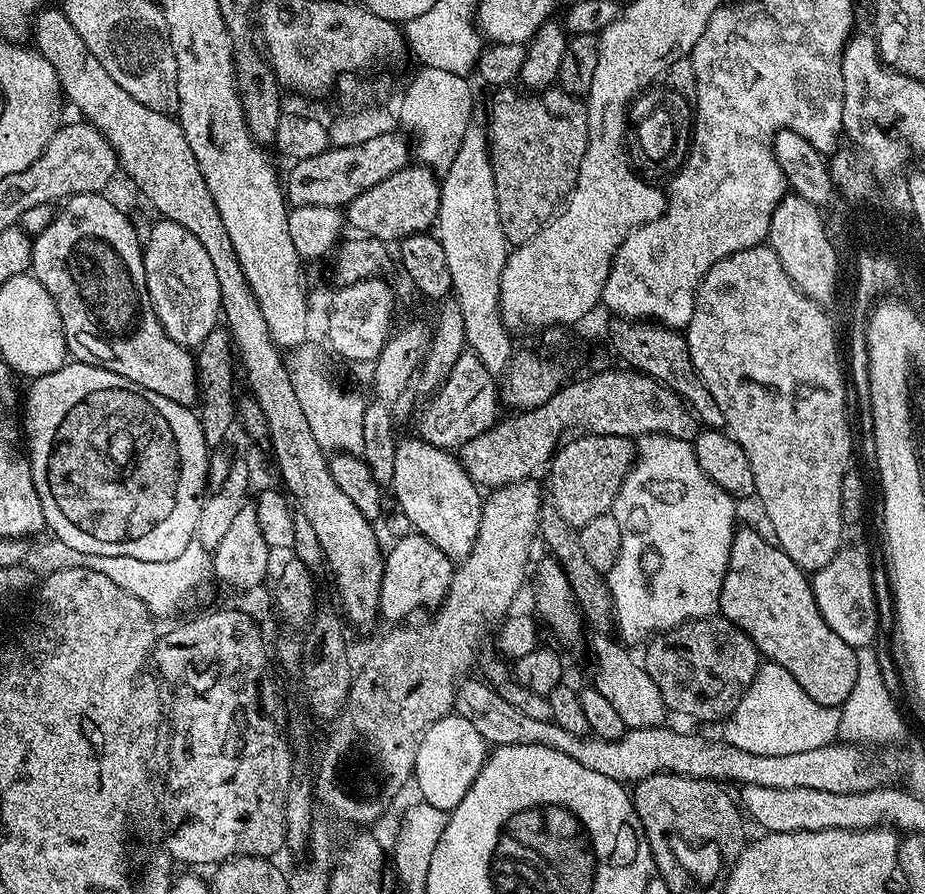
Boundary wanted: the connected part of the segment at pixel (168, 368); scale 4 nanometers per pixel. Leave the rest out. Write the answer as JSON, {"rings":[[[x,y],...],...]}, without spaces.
{"rings":[[[87,192],[69,196],[63,201],[64,209],[61,212],[59,209],[53,215],[50,226],[46,226],[46,230],[32,241],[31,275],[46,286],[46,294],[50,294],[50,298],[54,298],[54,306],[58,306],[73,361],[122,374],[122,378],[130,378],[130,382],[138,382],[138,386],[146,386],[146,390],[154,390],[154,394],[162,394],[162,398],[170,398],[170,402],[195,405],[198,400],[195,355],[171,340],[156,317],[146,286],[142,236],[136,233],[127,214],[106,197],[99,192]]]}

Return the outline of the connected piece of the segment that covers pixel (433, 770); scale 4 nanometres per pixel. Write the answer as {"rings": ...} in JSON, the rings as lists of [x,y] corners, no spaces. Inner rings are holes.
{"rings":[[[455,714],[442,717],[430,725],[420,739],[416,755],[416,772],[420,776],[420,788],[424,791],[423,803],[438,806],[443,812],[451,813],[458,802],[466,798],[466,790],[478,776],[486,759],[486,745],[482,734],[466,718]]]}

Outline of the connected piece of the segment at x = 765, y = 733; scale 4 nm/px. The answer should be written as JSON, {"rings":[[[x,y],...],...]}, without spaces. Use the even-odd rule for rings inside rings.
{"rings":[[[764,662],[722,727],[723,739],[738,746],[738,750],[746,750],[750,754],[799,754],[805,750],[818,750],[818,746],[826,746],[837,739],[840,709],[814,702],[814,698],[794,682],[794,674],[790,674],[790,670]]]}

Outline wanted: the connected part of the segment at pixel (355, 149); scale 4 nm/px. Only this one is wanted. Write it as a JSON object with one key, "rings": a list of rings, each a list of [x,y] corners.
{"rings":[[[393,130],[386,134],[378,134],[376,138],[369,138],[366,142],[358,142],[358,146],[329,146],[322,154],[314,154],[314,158],[295,161],[291,165],[288,176],[286,172],[286,199],[292,206],[330,206],[340,208],[347,206],[352,199],[357,198],[363,191],[378,185],[396,171],[400,171],[410,164],[410,144],[403,140],[399,131]]]}

